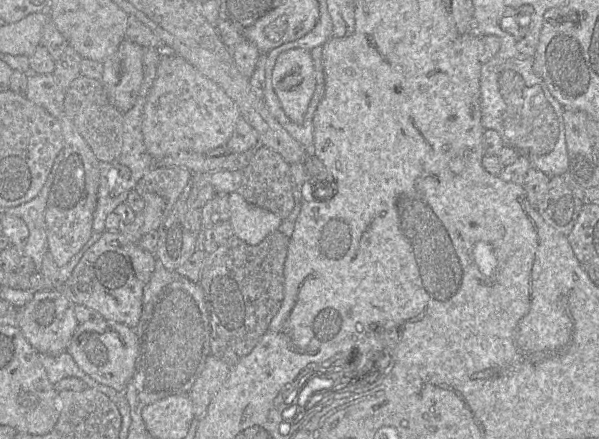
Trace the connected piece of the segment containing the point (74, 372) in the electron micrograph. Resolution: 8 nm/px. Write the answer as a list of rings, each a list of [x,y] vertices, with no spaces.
[[[63,352],[59,355],[39,353],[39,359],[46,370],[49,381],[53,385],[63,378],[76,377],[83,380],[88,388],[98,389],[100,383],[82,371],[69,353]]]

